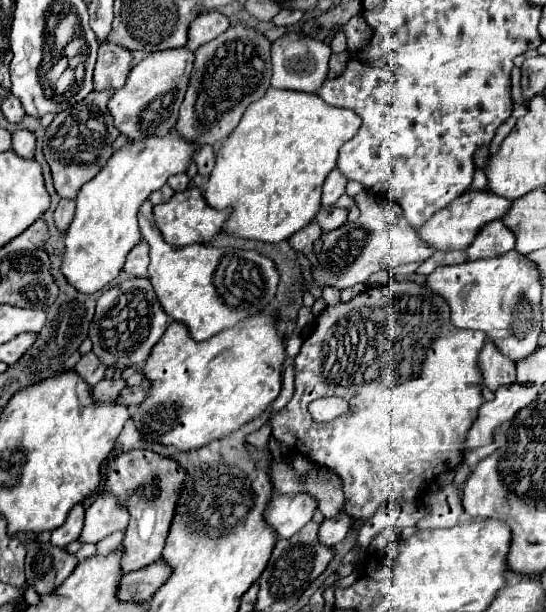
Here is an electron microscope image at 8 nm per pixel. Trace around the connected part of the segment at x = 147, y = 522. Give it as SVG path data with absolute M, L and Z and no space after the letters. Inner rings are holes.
M125 451L109 461L105 489L115 493L121 503L129 507L131 515L131 523L127 525L123 539L125 555L121 567L125 573L143 569L161 559L163 541L171 525L171 517L175 515L175 505L179 503L179 489L183 489L185 479L187 471L175 459L169 459L155 451Z

